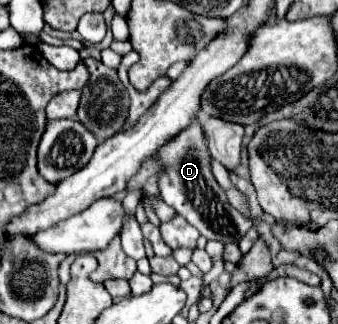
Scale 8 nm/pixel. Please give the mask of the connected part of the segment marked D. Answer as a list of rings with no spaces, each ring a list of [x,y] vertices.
[[[198,120],[180,132],[174,140],[170,140],[164,148],[160,148],[158,160],[164,162],[164,170],[158,182],[162,200],[180,216],[184,216],[204,238],[224,244],[238,242],[248,232],[248,228],[252,228],[252,220],[228,204],[226,192],[214,180],[210,172],[210,152],[204,144],[204,130]]]

